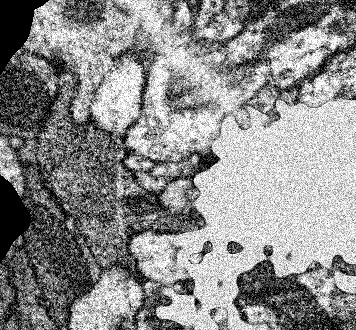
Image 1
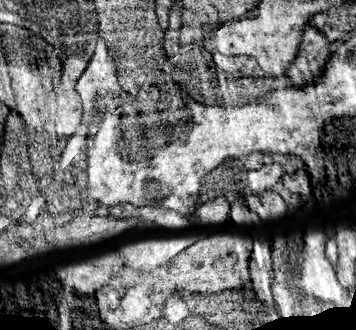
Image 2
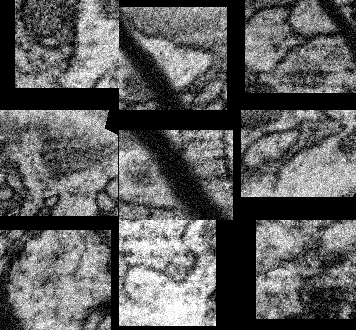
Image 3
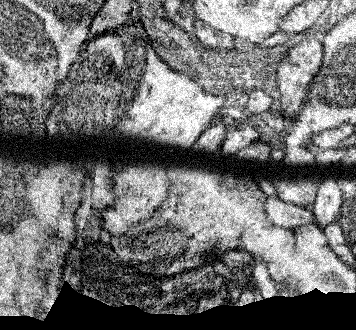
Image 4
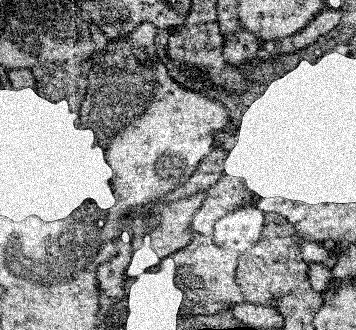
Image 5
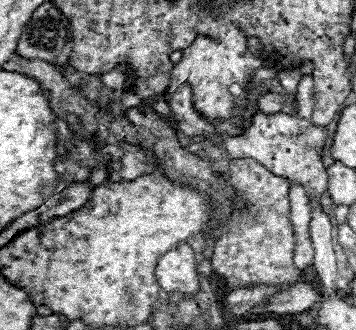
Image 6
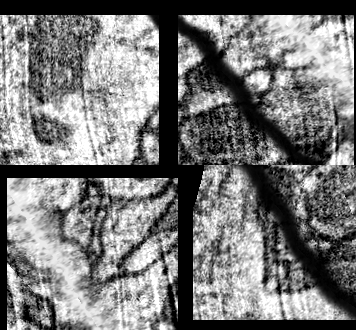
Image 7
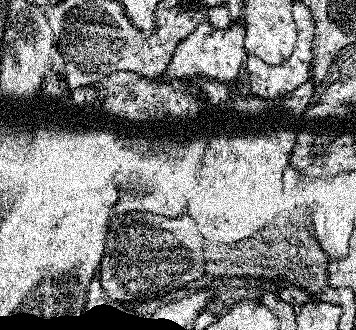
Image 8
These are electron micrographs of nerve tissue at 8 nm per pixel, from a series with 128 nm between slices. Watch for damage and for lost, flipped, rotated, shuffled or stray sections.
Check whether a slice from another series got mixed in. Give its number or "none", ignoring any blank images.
6

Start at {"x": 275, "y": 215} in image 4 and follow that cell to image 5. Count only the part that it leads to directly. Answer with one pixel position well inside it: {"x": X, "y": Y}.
{"x": 321, "y": 276}

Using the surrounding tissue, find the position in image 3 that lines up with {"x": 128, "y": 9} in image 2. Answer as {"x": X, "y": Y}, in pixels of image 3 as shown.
{"x": 195, "y": 154}

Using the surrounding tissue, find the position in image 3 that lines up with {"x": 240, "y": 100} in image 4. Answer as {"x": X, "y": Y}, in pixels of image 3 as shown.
{"x": 208, "y": 74}

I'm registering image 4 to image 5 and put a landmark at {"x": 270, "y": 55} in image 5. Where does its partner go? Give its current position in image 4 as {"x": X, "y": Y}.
{"x": 251, "y": 57}

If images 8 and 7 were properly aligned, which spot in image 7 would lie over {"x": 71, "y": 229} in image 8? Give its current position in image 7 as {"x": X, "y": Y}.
{"x": 129, "y": 116}

